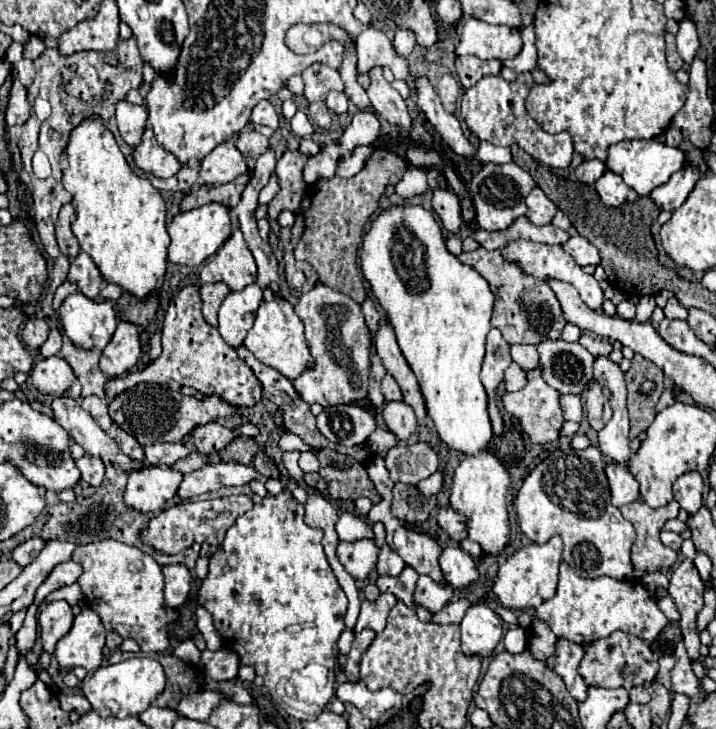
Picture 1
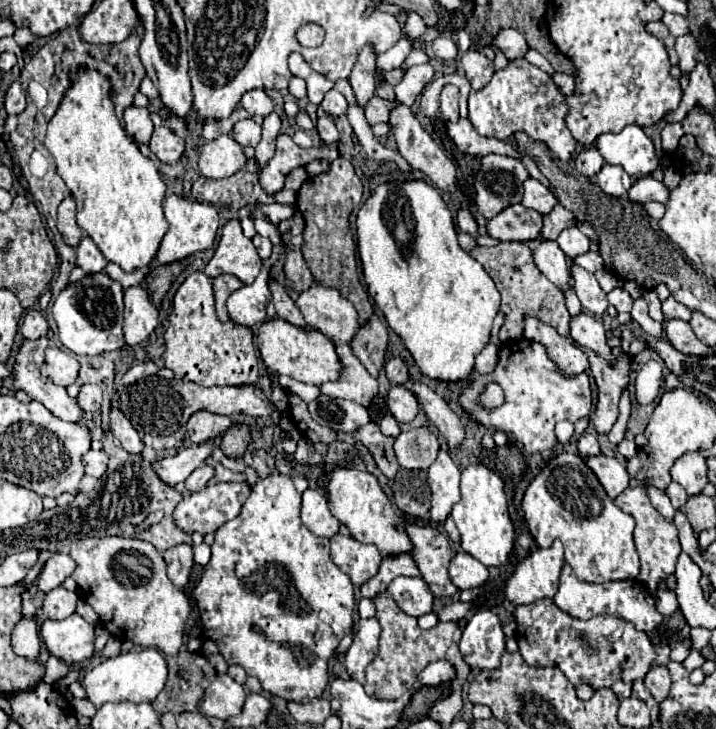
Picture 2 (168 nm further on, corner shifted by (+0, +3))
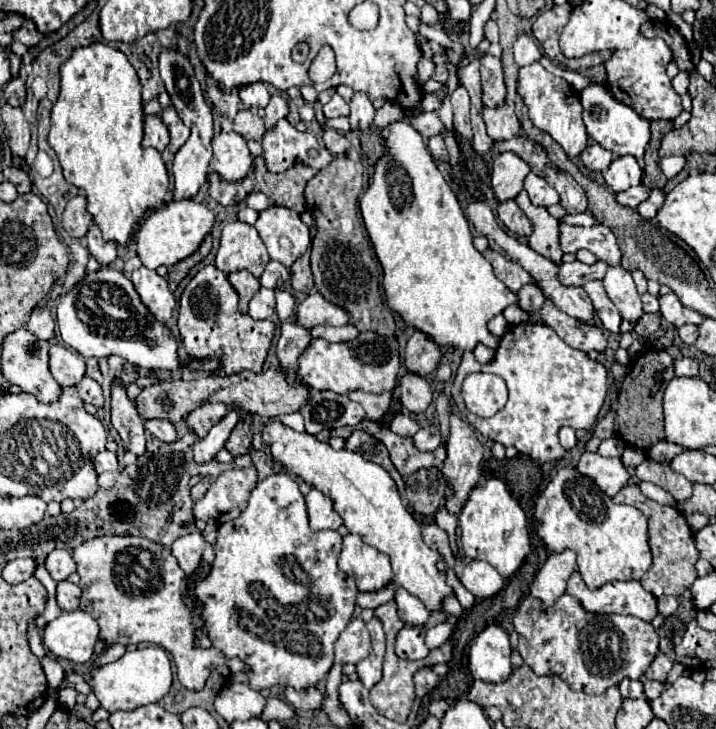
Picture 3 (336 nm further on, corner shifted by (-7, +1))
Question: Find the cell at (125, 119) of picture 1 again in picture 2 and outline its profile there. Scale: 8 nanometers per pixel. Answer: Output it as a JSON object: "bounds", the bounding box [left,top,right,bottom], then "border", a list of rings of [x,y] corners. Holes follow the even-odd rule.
{"bounds":[124,106,154,144],"border":[[[130,106],[130,108],[124,112],[124,124],[126,124],[126,132],[128,132],[128,136],[130,136],[132,140],[136,140],[138,144],[148,144],[148,142],[150,142],[154,124],[152,124],[150,114],[148,114],[146,108]]]}

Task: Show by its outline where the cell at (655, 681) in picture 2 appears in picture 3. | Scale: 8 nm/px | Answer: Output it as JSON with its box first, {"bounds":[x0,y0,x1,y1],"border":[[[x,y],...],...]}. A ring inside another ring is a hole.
{"bounds":[645,654,673,682],"border":[[[657,654],[657,658],[651,662],[651,666],[647,668],[645,676],[649,680],[657,680],[657,682],[665,682],[669,670],[673,668],[673,662],[665,656],[665,654]]]}

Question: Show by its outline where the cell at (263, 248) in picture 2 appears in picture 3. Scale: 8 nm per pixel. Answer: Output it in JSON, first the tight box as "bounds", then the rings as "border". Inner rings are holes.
{"bounds":[261,260,289,288],"border":[[[271,260],[271,262],[265,266],[265,272],[263,272],[263,276],[261,276],[261,286],[265,286],[265,288],[277,288],[277,286],[281,286],[287,278],[289,278],[289,270],[287,270],[285,266],[281,266],[281,262]]]}

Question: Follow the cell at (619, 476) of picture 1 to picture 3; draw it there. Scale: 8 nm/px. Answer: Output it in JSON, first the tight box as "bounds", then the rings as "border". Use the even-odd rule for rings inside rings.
{"bounds":[577,452,629,496],"border":[[[583,452],[577,470],[595,480],[595,484],[607,494],[615,496],[629,482],[629,472],[621,458],[603,458],[593,452]]]}

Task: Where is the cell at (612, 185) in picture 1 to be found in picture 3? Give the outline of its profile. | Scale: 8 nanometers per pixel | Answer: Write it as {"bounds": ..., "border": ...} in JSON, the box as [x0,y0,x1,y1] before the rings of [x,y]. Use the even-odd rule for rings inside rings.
{"bounds":[603,156,643,192],"border":[[[633,156],[615,158],[611,162],[611,166],[607,168],[607,172],[603,174],[605,184],[613,192],[621,192],[621,190],[627,190],[631,186],[641,184],[641,176],[643,176],[643,172],[641,172],[641,168]]]}

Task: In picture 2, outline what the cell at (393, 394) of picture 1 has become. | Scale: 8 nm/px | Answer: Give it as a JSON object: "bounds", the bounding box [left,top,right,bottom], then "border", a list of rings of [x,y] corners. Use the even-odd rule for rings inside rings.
{"bounds":[386,356,408,384],"border":[[[394,356],[388,364],[386,364],[386,376],[392,384],[406,384],[408,382],[408,366],[404,362],[402,356]]]}

